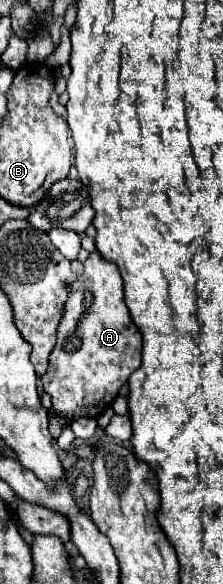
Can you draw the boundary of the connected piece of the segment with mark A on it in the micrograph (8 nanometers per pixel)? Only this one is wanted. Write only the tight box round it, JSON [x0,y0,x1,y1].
[40,251,142,437]

